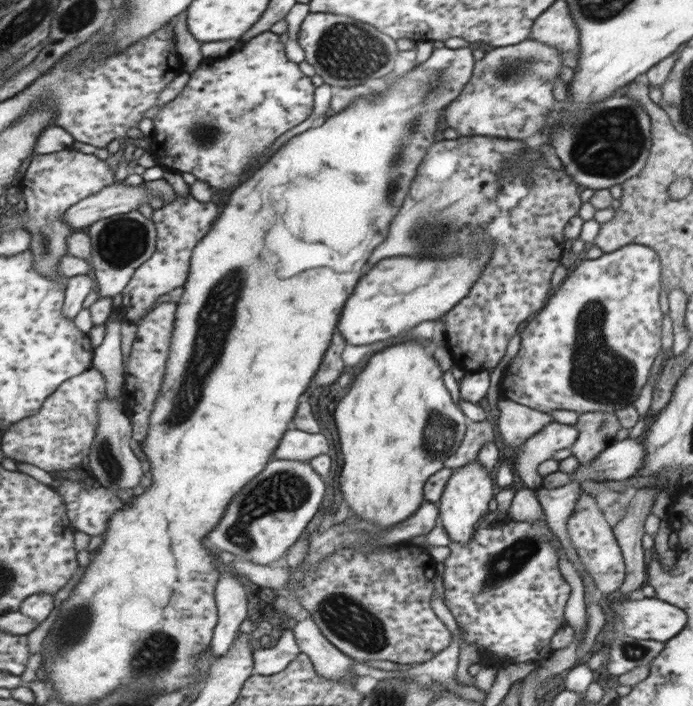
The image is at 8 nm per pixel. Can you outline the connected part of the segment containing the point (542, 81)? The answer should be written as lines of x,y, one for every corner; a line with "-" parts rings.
528,38
515,45
495,47
475,64
472,80
446,108
446,124
450,128
462,136
478,134
522,140
547,126
555,104
552,90
563,66
560,50

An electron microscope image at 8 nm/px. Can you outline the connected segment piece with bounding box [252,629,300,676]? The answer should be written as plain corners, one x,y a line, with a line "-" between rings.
293,629
281,634
274,648
262,648
254,652
253,675
271,676
288,667
300,653

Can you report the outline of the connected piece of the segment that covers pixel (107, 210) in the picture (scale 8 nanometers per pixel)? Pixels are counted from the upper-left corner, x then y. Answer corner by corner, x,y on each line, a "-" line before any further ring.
116,182
100,192
80,200
77,204
64,212
63,222
79,231
103,218
116,214
128,214
138,210
142,204
149,204
150,200
159,198
155,192
140,186
124,186
123,182

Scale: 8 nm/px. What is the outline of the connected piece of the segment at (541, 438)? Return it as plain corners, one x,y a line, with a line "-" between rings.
552,421
528,438
520,450
514,449
514,468
528,489
537,491
542,486
543,477
536,471
540,463
550,460
559,450
570,449
578,435
574,424

